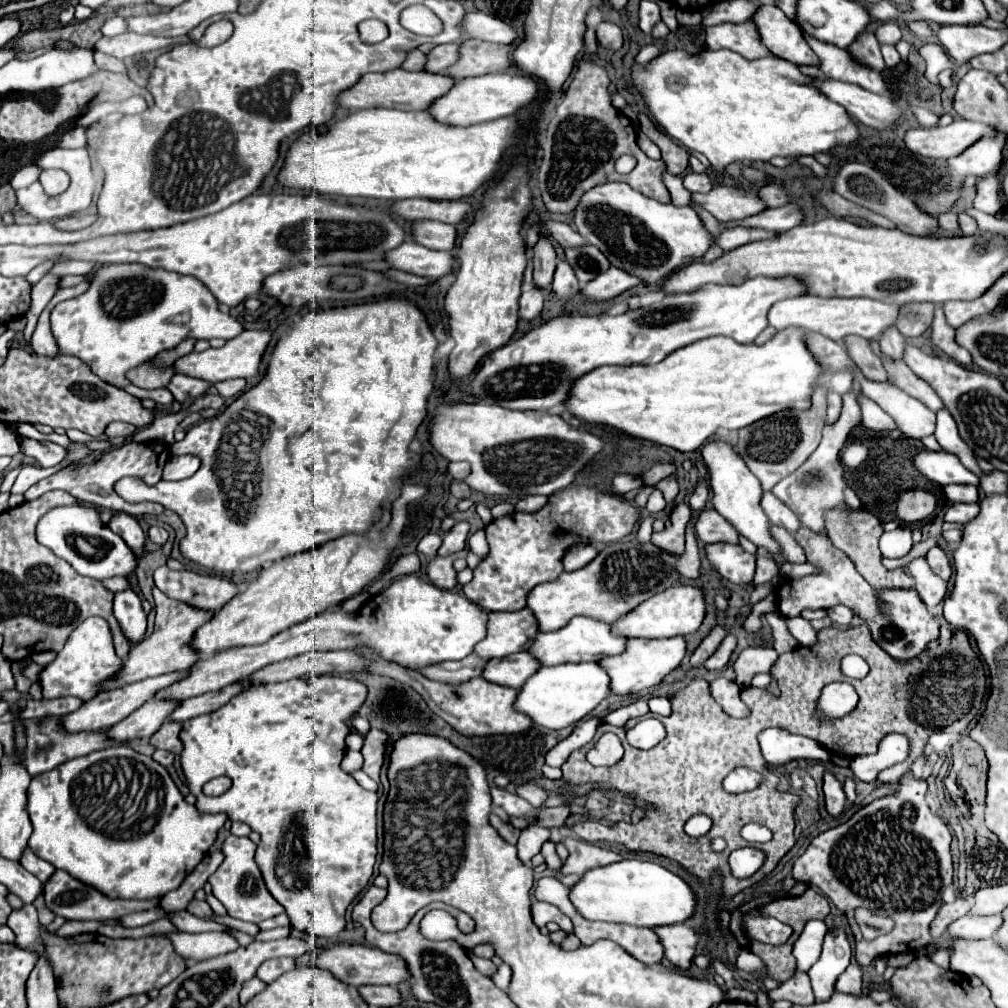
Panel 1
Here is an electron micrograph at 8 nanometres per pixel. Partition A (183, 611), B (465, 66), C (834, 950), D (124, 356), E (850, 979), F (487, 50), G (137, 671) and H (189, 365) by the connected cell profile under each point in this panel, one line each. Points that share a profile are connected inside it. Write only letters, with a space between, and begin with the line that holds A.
A G
B F
C
D
E
H

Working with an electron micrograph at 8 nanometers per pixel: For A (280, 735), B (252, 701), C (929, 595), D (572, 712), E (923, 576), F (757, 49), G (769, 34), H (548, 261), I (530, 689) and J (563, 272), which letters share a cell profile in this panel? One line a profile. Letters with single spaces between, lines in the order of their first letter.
A B
C E
D I
F
G
H
J

